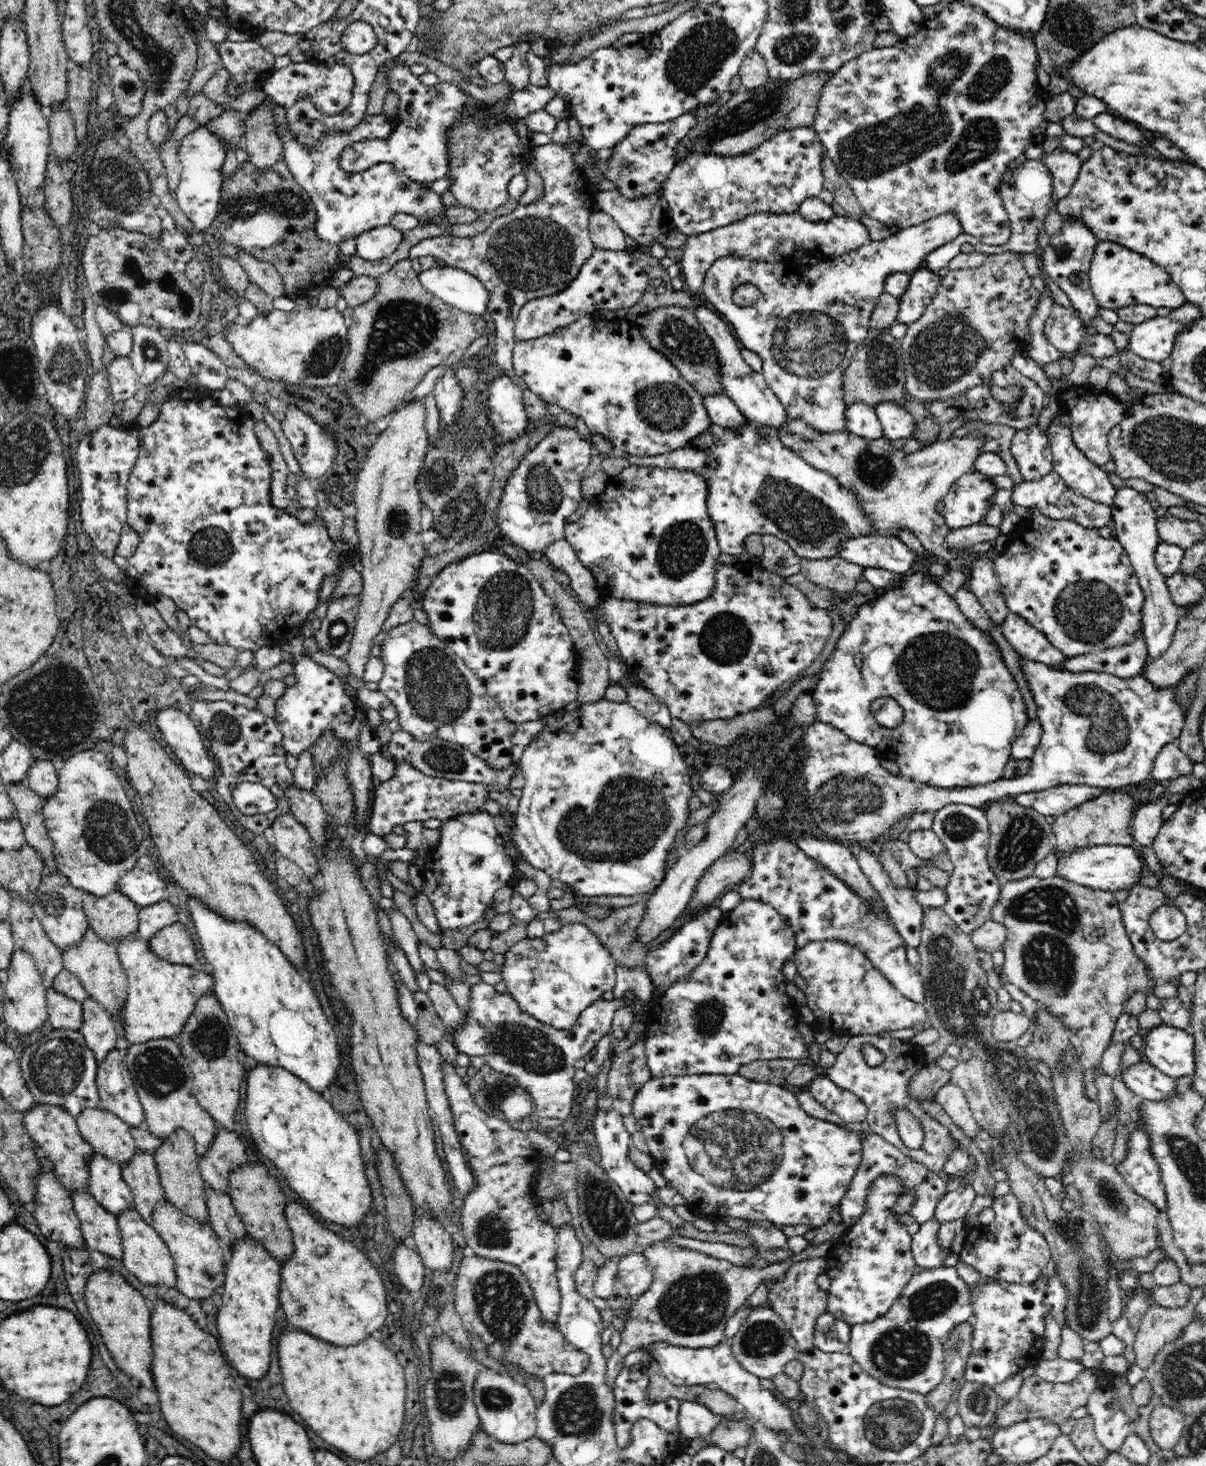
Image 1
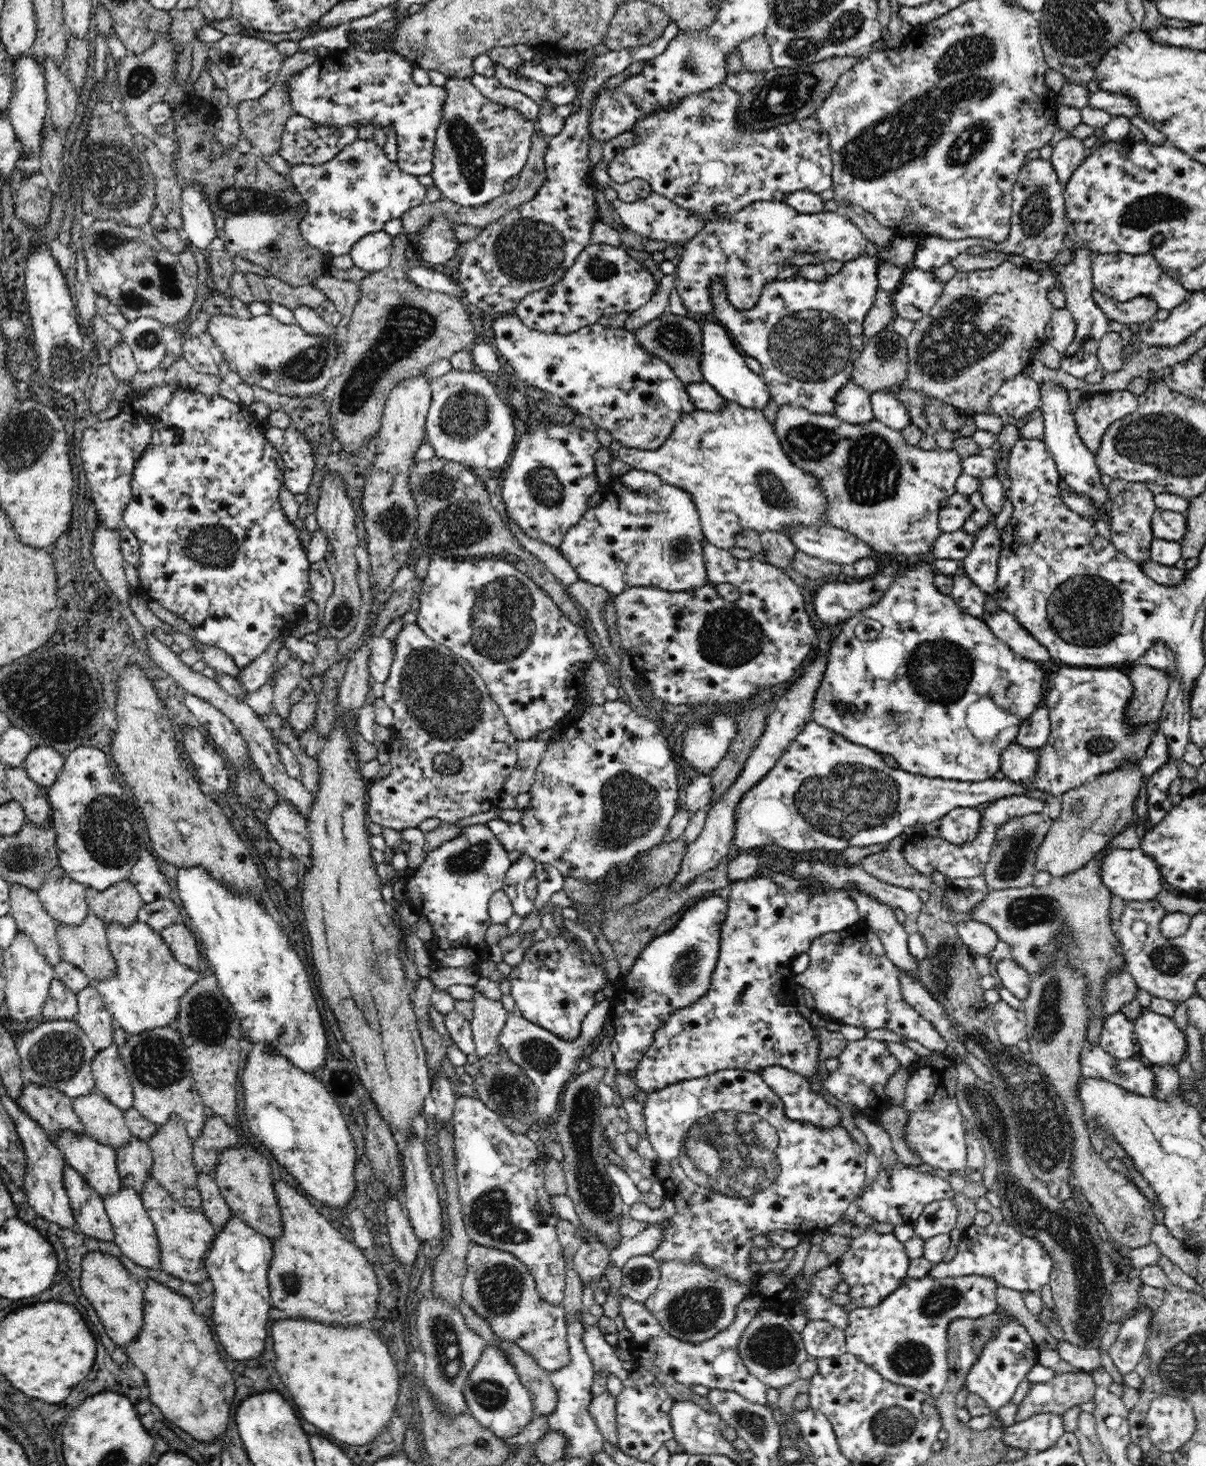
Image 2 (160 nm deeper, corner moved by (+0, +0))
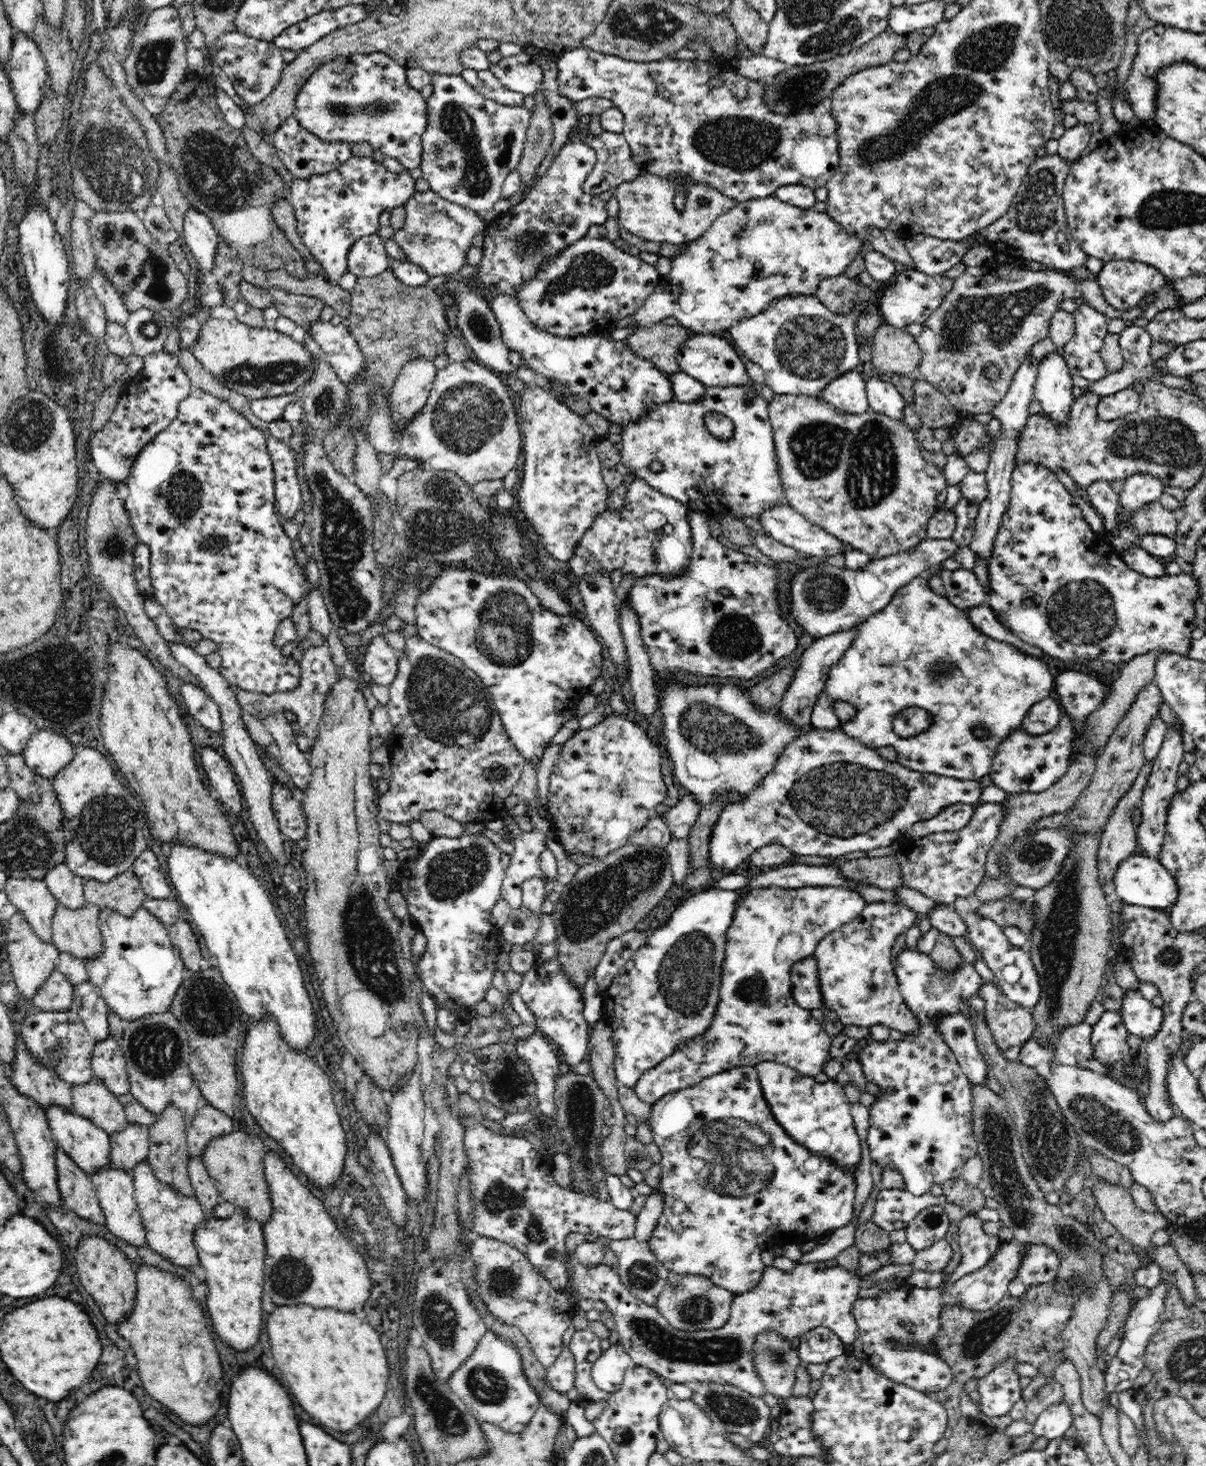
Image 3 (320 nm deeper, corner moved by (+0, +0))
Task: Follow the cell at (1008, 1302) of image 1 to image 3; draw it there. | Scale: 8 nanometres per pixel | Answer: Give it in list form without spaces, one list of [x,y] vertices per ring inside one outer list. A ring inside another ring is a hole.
[[[1013,1358],[1004,1360],[979,1379],[979,1405],[981,1412],[986,1416],[1004,1416],[1020,1400],[1022,1390],[1019,1385],[1020,1376],[1015,1370],[1017,1364],[1017,1360]]]

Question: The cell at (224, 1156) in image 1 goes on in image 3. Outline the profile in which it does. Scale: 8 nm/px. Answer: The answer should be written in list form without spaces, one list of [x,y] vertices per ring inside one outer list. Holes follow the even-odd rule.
[[[210,1105],[197,1110],[194,1122],[187,1128],[187,1143],[194,1157],[200,1157],[214,1137],[234,1132],[233,1117]]]

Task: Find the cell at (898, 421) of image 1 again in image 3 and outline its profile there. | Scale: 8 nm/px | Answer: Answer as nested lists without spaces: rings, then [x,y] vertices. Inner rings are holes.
[[[872,377],[866,380],[865,391],[870,409],[890,418],[902,420],[906,402],[899,390],[887,379]]]

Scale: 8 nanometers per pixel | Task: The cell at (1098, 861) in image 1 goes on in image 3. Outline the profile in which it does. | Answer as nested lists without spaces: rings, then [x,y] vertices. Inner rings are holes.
[[[1139,853],[1120,863],[1114,874],[1114,886],[1118,898],[1130,905],[1169,911],[1178,900],[1178,883],[1174,875],[1158,859]]]

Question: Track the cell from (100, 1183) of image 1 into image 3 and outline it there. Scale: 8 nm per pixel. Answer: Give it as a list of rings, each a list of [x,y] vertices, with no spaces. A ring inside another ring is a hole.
[[[54,1105],[45,1110],[45,1117],[53,1140],[57,1143],[58,1148],[66,1151],[70,1158],[82,1168],[85,1173],[92,1176],[104,1167],[111,1164],[110,1160],[110,1138],[102,1128],[96,1126],[88,1119],[80,1116],[74,1111],[64,1109],[62,1106]]]

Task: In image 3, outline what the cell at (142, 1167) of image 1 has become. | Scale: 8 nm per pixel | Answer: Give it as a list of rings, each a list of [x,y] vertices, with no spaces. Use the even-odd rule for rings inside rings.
[[[128,1124],[122,1132],[109,1134],[111,1166],[131,1171],[144,1160],[149,1151],[149,1128],[140,1124]]]

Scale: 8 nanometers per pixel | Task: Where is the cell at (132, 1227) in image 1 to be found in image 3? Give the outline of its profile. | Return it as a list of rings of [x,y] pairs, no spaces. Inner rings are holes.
[[[110,1164],[97,1170],[97,1173],[91,1176],[92,1184],[96,1189],[100,1207],[105,1215],[105,1224],[110,1229],[110,1232],[136,1247],[148,1247],[140,1211],[135,1199],[135,1186],[133,1185],[131,1173],[131,1171],[118,1169]]]

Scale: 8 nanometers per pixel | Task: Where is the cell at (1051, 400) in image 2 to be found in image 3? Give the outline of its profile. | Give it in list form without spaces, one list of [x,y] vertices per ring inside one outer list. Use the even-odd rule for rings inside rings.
[[[1060,348],[1039,362],[1034,400],[1040,402],[1042,410],[1060,427],[1067,421],[1075,399],[1072,395],[1073,384],[1074,378],[1070,375]]]

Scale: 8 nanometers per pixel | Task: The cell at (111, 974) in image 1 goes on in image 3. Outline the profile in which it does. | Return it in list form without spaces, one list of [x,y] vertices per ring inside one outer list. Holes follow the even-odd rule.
[[[88,902],[76,910],[57,903],[52,921],[52,938],[60,952],[89,961],[102,952],[99,914],[102,908]]]

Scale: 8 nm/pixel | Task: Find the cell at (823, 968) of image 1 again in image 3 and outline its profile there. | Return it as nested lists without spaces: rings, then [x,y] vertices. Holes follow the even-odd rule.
[[[865,903],[862,912],[839,929],[826,934],[814,951],[818,985],[824,1007],[832,1009],[844,1025],[863,1027],[883,1024],[904,1035],[917,1033],[919,1022],[901,995],[897,974],[890,961],[890,950],[899,934],[914,926],[921,914],[900,903]]]

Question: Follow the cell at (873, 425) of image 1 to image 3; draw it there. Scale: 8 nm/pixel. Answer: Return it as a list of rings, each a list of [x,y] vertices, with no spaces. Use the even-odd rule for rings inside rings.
[[[854,369],[826,385],[820,396],[842,412],[860,414],[869,409],[865,384],[864,378]]]

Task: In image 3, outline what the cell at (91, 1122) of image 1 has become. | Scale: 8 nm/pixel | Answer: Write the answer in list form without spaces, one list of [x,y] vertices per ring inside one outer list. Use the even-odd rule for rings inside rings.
[[[100,1078],[84,1086],[71,1088],[73,1111],[88,1119],[108,1134],[122,1132],[129,1124],[124,1105],[104,1085]]]

